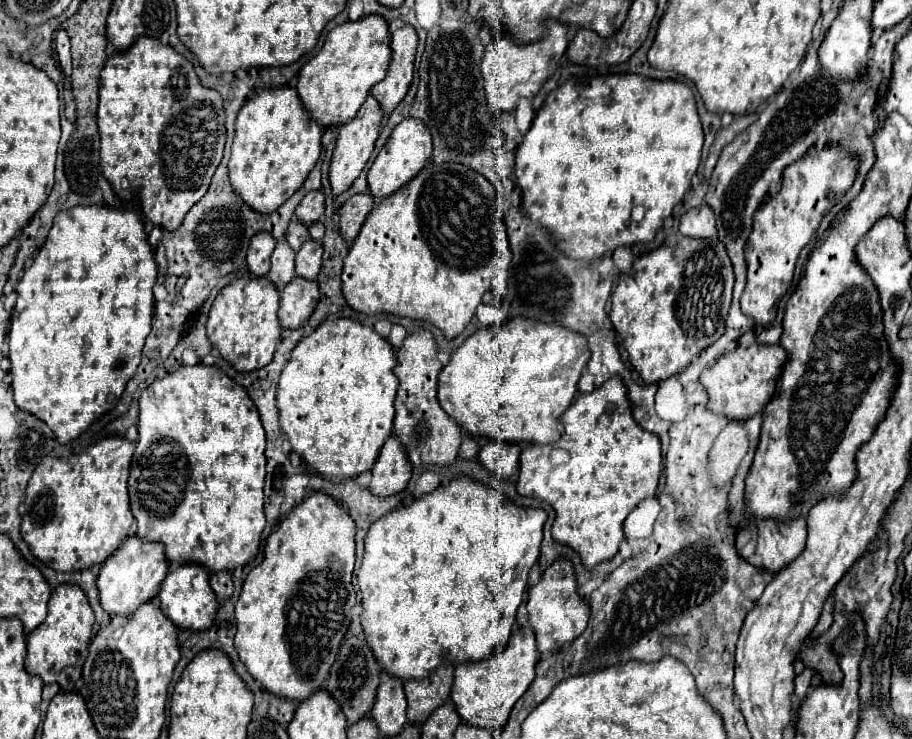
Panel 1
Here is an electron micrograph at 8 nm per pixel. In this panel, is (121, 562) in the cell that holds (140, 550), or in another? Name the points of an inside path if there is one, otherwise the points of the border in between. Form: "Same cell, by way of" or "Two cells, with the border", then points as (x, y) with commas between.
Same cell, by way of (128, 551)

